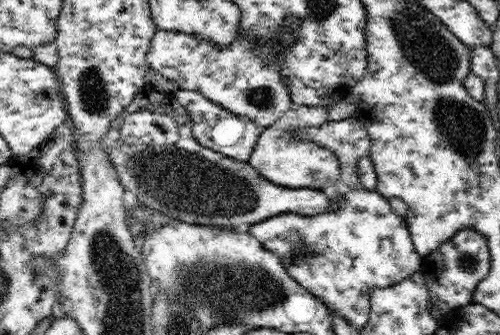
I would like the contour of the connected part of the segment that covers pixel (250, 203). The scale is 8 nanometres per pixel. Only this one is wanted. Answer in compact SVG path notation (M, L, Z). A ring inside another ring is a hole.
M175 98L170 104L170 116L174 118L179 129L179 140L167 149L155 148L155 146L129 146L122 139L122 114L117 116L108 128L108 134L104 136L102 145L104 151L114 165L119 181L125 190L128 190L138 199L146 209L171 217L176 222L182 221L191 225L204 225L207 227L238 226L238 224L256 224L260 220L266 220L270 216L282 214L282 212L295 212L301 215L312 216L324 212L333 199L333 193L308 188L287 188L270 182L248 162L239 162L206 148L196 141L193 136L192 117L188 114L186 107L182 106Z

